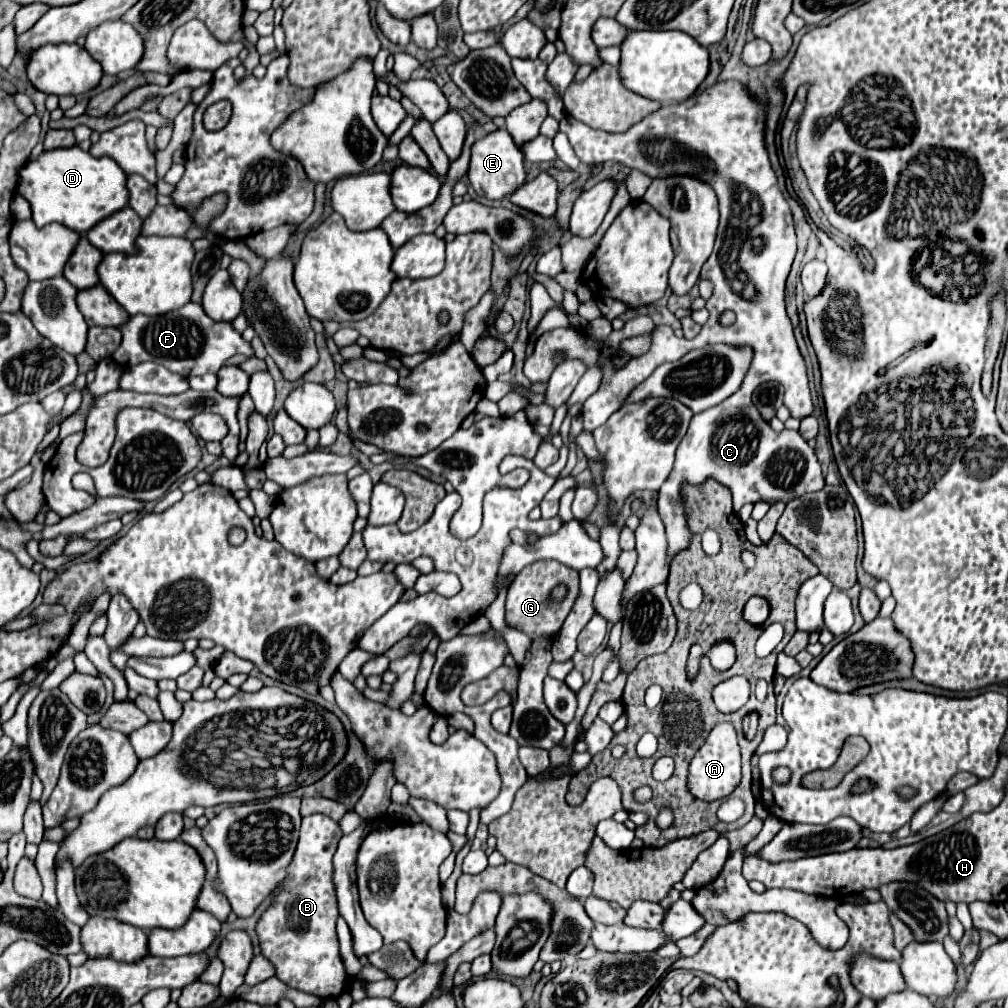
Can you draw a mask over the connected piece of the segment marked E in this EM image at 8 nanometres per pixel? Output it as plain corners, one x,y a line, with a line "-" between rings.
498,129
494,133
488,133
486,137
478,139
472,145
468,179
470,179
472,189
486,199
502,199
502,197
514,193
524,183
524,179
526,179
524,155
516,147
516,143
512,143
512,137
508,135
506,129

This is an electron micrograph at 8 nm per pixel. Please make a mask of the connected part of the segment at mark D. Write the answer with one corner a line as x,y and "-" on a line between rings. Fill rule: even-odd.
78,145
68,149
42,151
36,159
28,159
20,167
16,193
22,195
32,209
32,221
36,227
48,223
62,223
64,227
86,233
100,219
124,209
128,205
126,175
108,157
92,157

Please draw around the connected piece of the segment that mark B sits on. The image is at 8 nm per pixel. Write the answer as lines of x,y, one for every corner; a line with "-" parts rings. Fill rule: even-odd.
308,815
302,819
300,841
288,867
288,879
256,927
262,955
274,963
276,977
288,987
320,999
338,999
350,987
338,953
338,907
332,887
332,857
342,835
340,825
330,817

